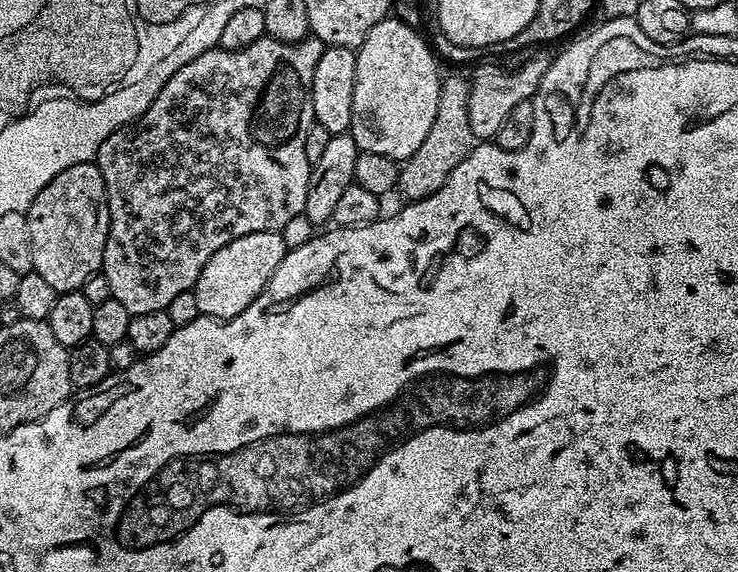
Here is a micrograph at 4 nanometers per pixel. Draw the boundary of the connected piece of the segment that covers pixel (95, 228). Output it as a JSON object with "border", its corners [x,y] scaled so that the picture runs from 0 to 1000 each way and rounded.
{"border":[[[129,283],[84,297],[84,304],[79,304],[79,311],[62,323],[51,346],[46,346],[35,376],[41,395],[41,439],[46,442],[43,474],[50,476],[66,500],[73,500],[76,512],[112,505],[115,493],[140,470],[146,414],[146,334]]]}

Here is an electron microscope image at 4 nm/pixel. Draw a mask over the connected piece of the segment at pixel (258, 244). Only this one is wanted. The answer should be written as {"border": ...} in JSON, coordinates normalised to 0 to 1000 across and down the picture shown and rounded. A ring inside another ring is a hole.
{"border":[[[378,406],[333,409],[328,416],[317,416],[317,423],[306,423],[306,430],[301,430],[301,437],[295,437],[295,444],[285,449],[285,458],[279,458],[279,465],[274,465],[274,479],[268,479],[268,493],[260,505],[263,523],[268,526],[272,552],[306,561],[328,549],[328,542],[333,542],[333,535],[339,535],[339,528],[344,528],[344,521],[350,521],[350,514],[355,514],[360,493],[366,493],[371,472],[377,472],[377,458],[382,458],[386,439]]]}

